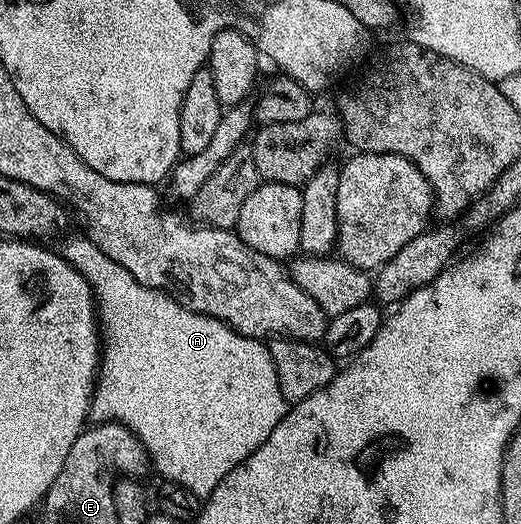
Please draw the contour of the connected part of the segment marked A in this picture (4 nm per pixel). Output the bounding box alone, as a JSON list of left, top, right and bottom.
[62,235,290,499]

